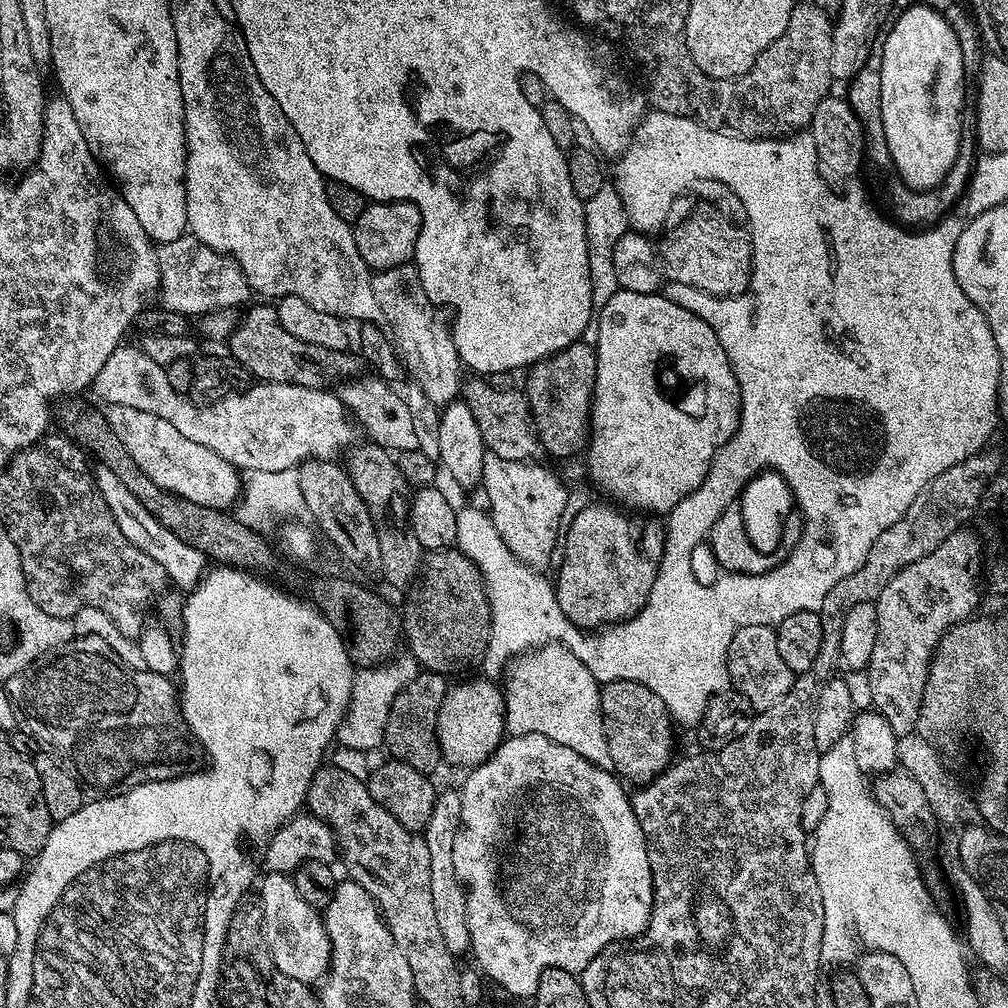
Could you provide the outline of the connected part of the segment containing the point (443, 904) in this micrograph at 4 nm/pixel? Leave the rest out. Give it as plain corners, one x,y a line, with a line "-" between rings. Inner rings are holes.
441,791
434,802
430,822
426,824
422,833
426,850
430,854
430,895
434,898
434,914
438,914
438,930
442,930
446,950
454,954
467,953
472,946
470,930
466,922
464,889
460,887
460,879
454,870
454,838
458,838
461,822
462,798
459,791

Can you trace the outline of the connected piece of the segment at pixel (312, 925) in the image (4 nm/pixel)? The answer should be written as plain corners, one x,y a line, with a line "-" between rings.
268,872
260,884
260,933
264,939
266,950
286,974
286,978
294,978
309,986
323,981
330,963
332,947
324,929
321,913
312,907
294,886
291,875
282,872

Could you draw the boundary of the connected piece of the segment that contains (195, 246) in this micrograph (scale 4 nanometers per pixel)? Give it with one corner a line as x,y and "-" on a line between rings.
185,234
174,238
174,242
166,242
156,248
156,257
158,258
158,266
160,267
160,286
158,289
158,300
164,308
180,312
187,318
199,318
206,312
213,312
219,308
235,308
239,309
240,304
247,305
249,303
248,296
253,295
252,287
246,282
246,274
242,274
242,270
238,266
238,262
234,262
226,254
222,254
218,250
214,250
210,246
206,246
198,237

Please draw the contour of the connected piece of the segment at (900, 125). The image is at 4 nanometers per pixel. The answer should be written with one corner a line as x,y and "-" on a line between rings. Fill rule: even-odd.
917,2
913,8
903,9
899,15
884,40
884,49
881,50
878,61
882,74
882,126
888,158
891,167
896,167
896,172
900,175
897,176
899,183
921,190
939,188
958,158
958,146
962,138
962,113
966,103
962,46
958,46
958,34
954,34
950,22
946,22
943,14
934,8
927,8

